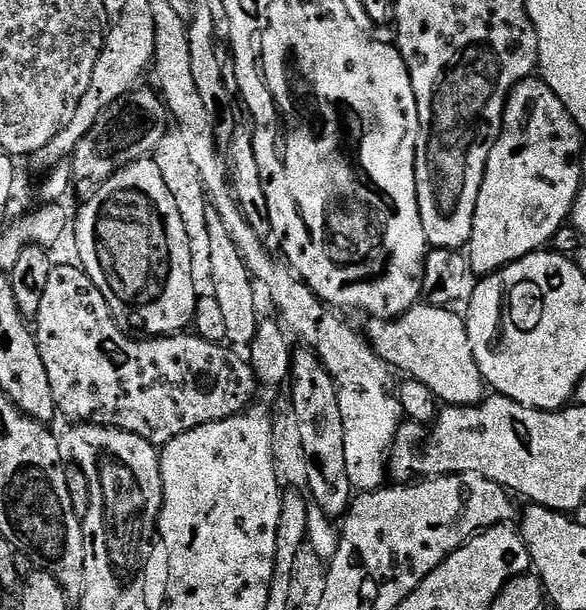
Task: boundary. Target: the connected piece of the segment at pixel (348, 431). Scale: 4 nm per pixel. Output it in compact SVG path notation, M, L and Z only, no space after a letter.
M342 387L338 390L338 402L340 403L340 415L344 419L346 426L344 427L344 463L348 463L348 479L350 480L351 486L355 490L363 493L370 493L374 489L381 489L387 484L388 481L388 454L394 443L394 436L398 434L399 425L403 424L404 414L402 406L399 404L399 398L392 395L392 397L381 397L383 394L378 391L370 391L365 395L358 395L362 397L354 397L355 390L350 387Z

